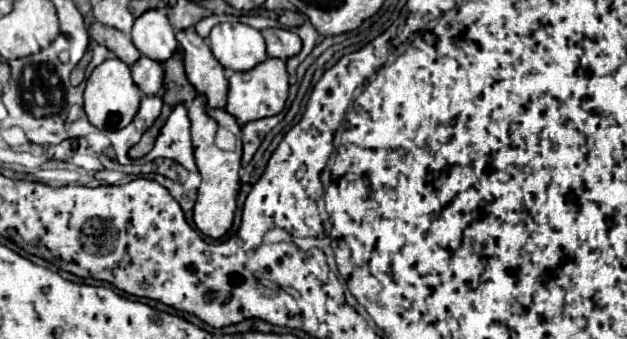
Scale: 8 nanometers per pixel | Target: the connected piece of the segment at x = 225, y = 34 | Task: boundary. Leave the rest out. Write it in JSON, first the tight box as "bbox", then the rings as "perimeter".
{"bbox":[208,23,268,71],"perimeter":[[[220,23],[210,31],[208,39],[214,57],[224,69],[250,71],[268,59],[262,33],[244,23]]]}

